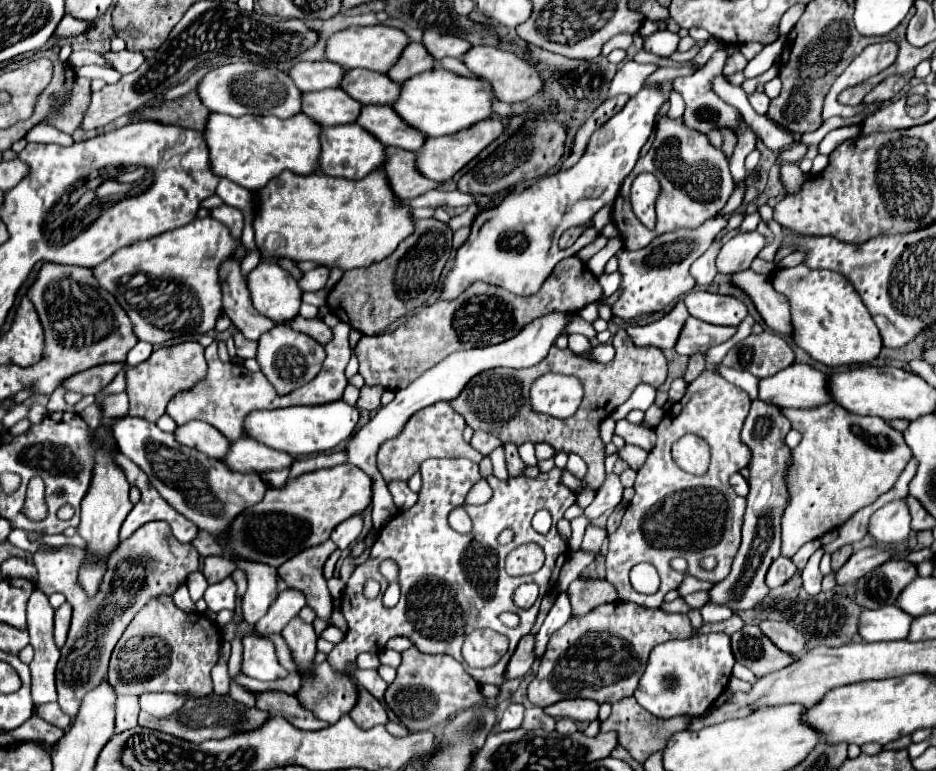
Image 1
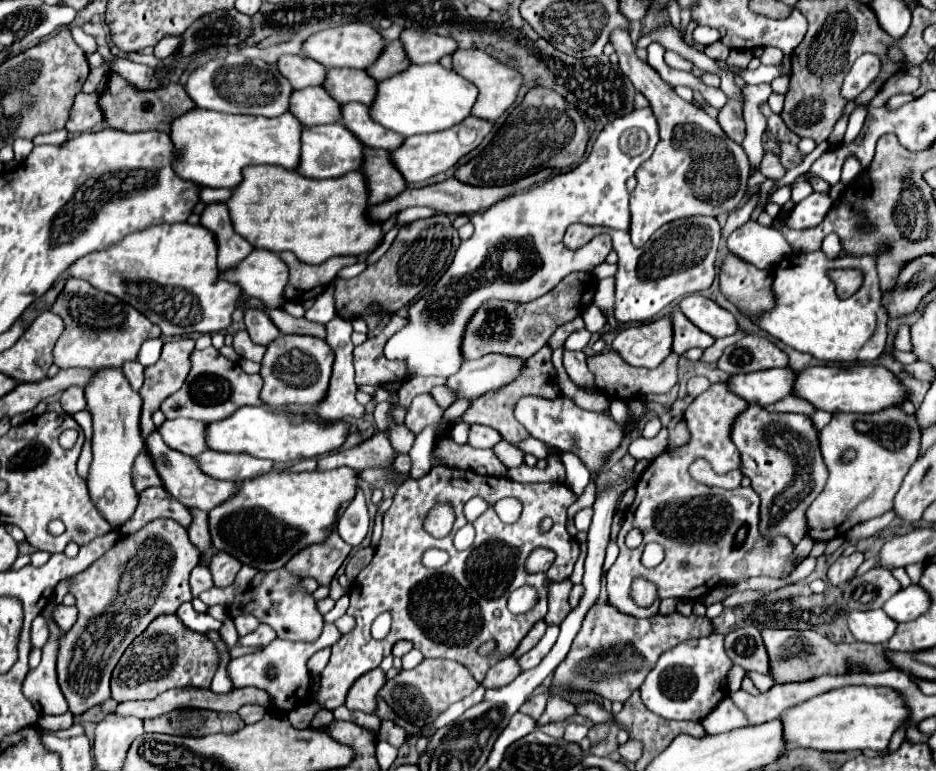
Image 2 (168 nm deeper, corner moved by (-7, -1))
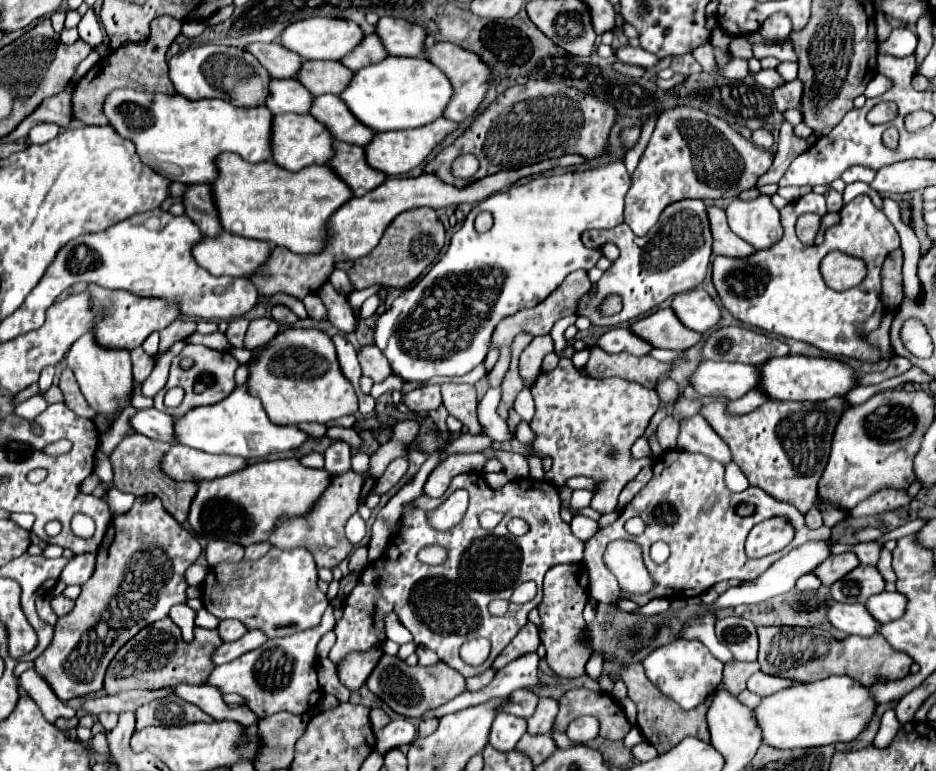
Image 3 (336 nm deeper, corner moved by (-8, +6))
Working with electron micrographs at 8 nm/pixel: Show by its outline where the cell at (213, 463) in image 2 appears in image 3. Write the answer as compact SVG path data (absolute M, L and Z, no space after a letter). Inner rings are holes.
M172 445L162 461L162 471L176 481L212 481L242 471L248 465L242 457L210 455L186 445Z

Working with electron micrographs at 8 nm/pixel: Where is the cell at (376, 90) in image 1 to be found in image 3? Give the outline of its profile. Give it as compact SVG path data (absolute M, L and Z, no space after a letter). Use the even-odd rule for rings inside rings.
M304 61L298 73L298 81L302 81L314 95L340 95L350 85L352 77L354 71L346 69L340 61Z

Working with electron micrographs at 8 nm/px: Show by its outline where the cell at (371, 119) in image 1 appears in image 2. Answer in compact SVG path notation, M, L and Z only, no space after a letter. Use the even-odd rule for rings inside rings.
M343 104L341 106L341 124L345 124L345 128L351 130L363 146L383 148L383 150L399 148L405 138L399 136L397 132L389 132L381 124L373 122L367 112L369 112L369 108L365 104Z

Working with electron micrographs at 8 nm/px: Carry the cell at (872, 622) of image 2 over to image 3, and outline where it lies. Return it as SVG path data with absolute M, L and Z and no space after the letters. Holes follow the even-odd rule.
M834 602L828 611L828 621L832 621L832 625L838 625L838 629L848 635L860 637L872 637L880 627L880 623L861 603Z

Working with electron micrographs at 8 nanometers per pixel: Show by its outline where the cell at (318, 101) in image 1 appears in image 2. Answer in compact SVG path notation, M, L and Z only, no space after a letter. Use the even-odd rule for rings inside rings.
M321 86L295 90L289 96L289 112L305 126L333 124L341 120L341 104L337 104Z

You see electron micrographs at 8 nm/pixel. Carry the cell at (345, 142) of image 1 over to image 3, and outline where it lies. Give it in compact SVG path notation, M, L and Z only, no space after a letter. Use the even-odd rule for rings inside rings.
M276 115L274 117L274 157L280 167L300 171L310 165L328 165L334 157L334 135L330 129L310 115Z

